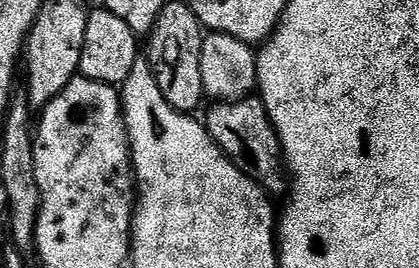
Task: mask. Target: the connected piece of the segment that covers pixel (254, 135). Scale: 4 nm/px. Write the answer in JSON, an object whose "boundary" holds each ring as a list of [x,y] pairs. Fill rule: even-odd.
{"boundary":[[[249,95],[241,101],[222,101],[211,106],[206,128],[208,134],[218,143],[227,157],[235,163],[249,179],[256,182],[261,189],[276,195],[280,188],[285,188],[286,177],[282,172],[282,154],[280,140],[276,134],[274,123],[259,96]],[[280,169],[281,173],[280,174]]]}

